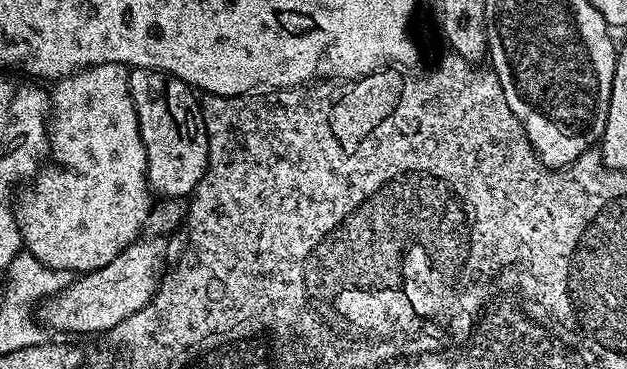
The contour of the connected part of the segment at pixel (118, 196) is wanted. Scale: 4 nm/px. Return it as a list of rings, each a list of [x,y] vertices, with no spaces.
[[[93,64],[90,68],[79,68],[70,76],[64,76],[53,85],[49,93],[50,98],[50,118],[48,121],[48,152],[58,163],[58,168],[47,167],[39,171],[32,186],[26,193],[19,195],[16,200],[16,215],[18,217],[18,229],[22,234],[22,243],[25,251],[31,252],[44,266],[55,268],[56,270],[69,271],[73,274],[85,274],[94,272],[97,268],[108,266],[116,254],[120,254],[130,243],[133,243],[139,234],[146,227],[146,219],[152,209],[152,189],[150,180],[146,176],[146,151],[144,142],[140,134],[138,125],[138,115],[136,106],[132,102],[130,93],[130,72],[125,64]]]

